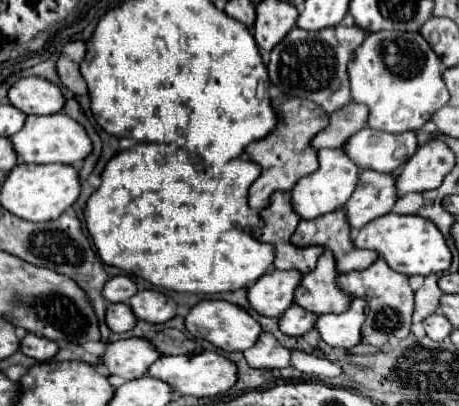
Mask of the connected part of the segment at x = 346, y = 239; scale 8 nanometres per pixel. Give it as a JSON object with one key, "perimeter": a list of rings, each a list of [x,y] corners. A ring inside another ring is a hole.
{"perimeter":[[[333,211],[323,217],[305,221],[297,225],[297,231],[291,237],[291,243],[297,247],[323,245],[333,251],[337,259],[337,271],[349,273],[357,269],[367,269],[379,259],[379,253],[369,249],[357,249],[351,241],[351,227],[347,223],[345,211]]]}

